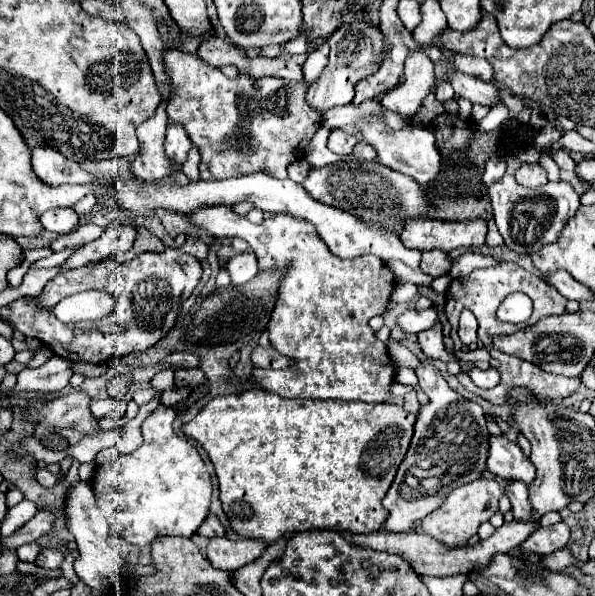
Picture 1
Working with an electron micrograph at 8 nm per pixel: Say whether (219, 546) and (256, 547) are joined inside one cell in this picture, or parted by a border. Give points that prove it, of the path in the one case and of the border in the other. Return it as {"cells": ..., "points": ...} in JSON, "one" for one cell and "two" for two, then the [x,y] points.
{"cells":"one","points":[[238,550]]}

